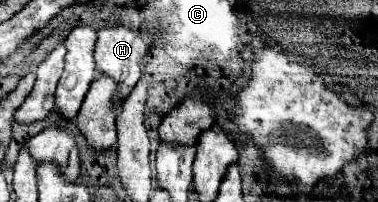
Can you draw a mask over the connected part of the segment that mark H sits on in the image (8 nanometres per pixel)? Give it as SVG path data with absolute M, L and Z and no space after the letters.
M115 25L115 27L105 27L97 31L97 45L95 45L95 61L97 61L97 69L115 77L115 81L119 83L119 99L117 103L121 103L129 91L135 87L135 83L141 77L141 63L143 57L149 49L149 45L153 43L155 33L143 33L143 31L133 31L125 25Z

